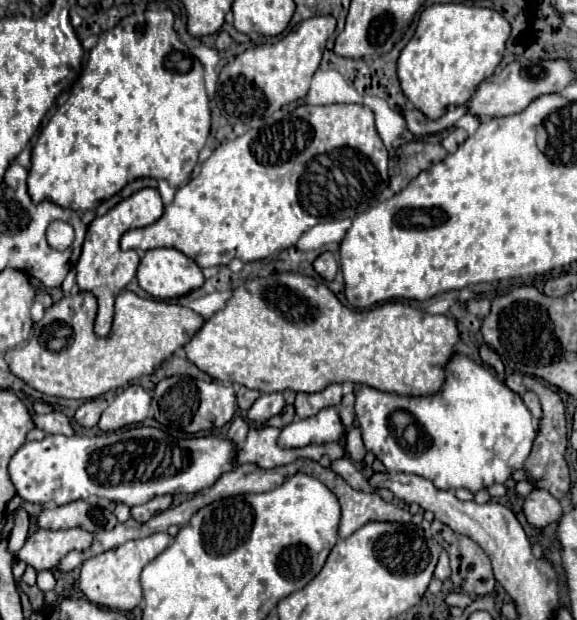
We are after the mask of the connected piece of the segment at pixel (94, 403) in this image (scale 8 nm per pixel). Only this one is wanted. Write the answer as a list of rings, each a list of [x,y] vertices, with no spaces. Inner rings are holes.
[[[104,398],[86,400],[86,402],[76,410],[74,420],[76,420],[80,426],[84,426],[84,428],[92,428],[92,426],[96,426],[96,422],[98,422],[102,410],[106,408],[106,404],[108,404],[108,402],[106,402]]]

